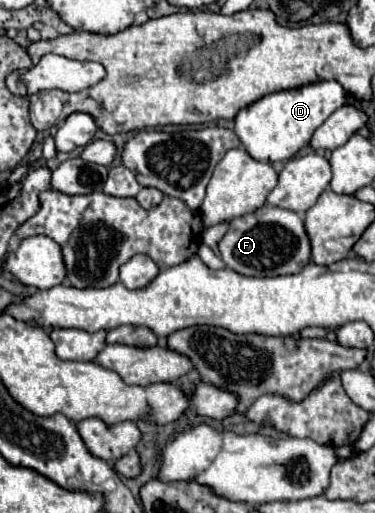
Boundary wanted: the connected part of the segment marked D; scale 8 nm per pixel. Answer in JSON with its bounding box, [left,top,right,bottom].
[237,81,345,161]

